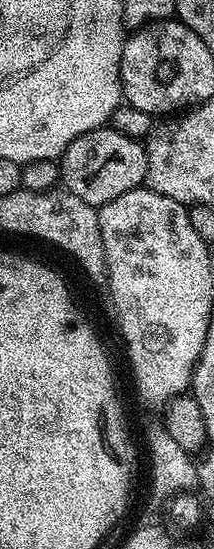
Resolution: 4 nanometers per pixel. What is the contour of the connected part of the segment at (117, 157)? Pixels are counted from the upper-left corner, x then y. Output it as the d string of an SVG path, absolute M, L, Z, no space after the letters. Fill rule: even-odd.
M114 125L97 127L72 141L60 160L60 183L80 201L95 209L108 201L116 201L120 193L128 193L133 187L143 186L148 173L146 148L130 135L117 131Z

